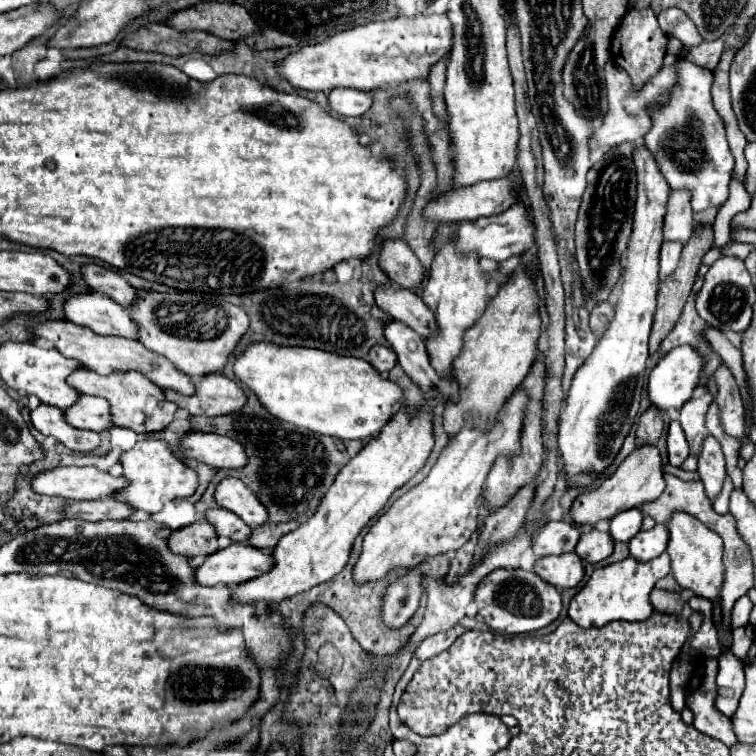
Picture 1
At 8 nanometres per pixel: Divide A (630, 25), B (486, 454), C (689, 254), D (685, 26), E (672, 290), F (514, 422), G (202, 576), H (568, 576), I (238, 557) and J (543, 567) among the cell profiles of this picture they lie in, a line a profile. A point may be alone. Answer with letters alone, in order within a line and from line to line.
A
B F
C E
D
G I
H J

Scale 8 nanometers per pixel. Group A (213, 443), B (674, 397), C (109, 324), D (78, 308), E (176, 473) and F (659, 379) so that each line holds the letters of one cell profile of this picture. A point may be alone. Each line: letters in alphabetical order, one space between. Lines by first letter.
A
B F
C D
E

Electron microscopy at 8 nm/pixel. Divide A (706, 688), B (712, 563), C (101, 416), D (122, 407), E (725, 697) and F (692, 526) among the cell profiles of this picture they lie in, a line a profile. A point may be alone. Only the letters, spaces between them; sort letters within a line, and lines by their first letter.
A
B F
C
D
E

